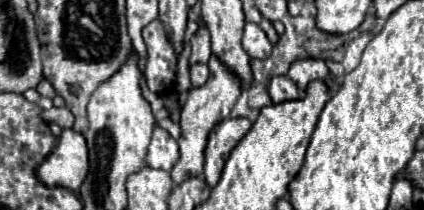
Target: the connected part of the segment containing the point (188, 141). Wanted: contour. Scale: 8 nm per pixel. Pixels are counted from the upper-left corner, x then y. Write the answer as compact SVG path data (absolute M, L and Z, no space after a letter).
M210 57L210 77L208 81L202 85L202 87L192 87L188 91L188 99L182 107L182 115L180 115L180 139L178 139L178 145L180 145L180 159L178 163L174 165L172 169L172 181L178 185L182 181L186 181L188 177L202 177L202 171L204 171L204 149L206 149L206 143L208 143L208 135L210 131L214 129L216 123L224 121L230 117L230 109L234 107L236 99L240 97L242 93L242 87L240 87L240 81L238 77L234 77L234 73L230 73L226 69L226 65L222 65L216 57Z

